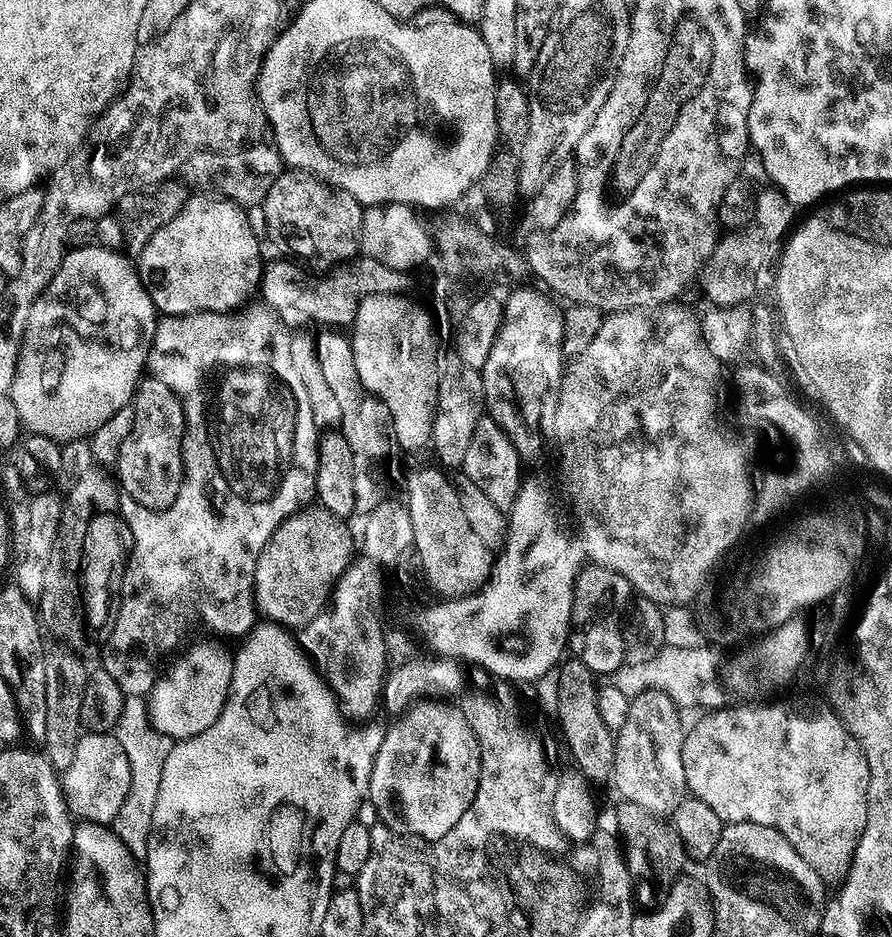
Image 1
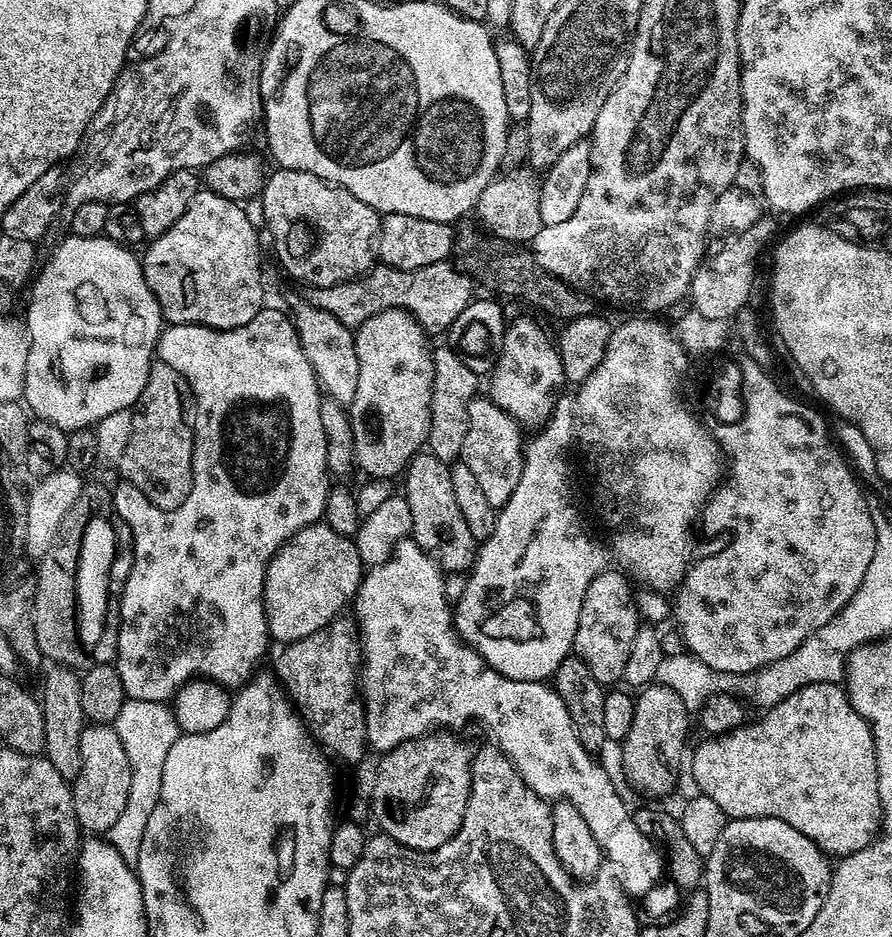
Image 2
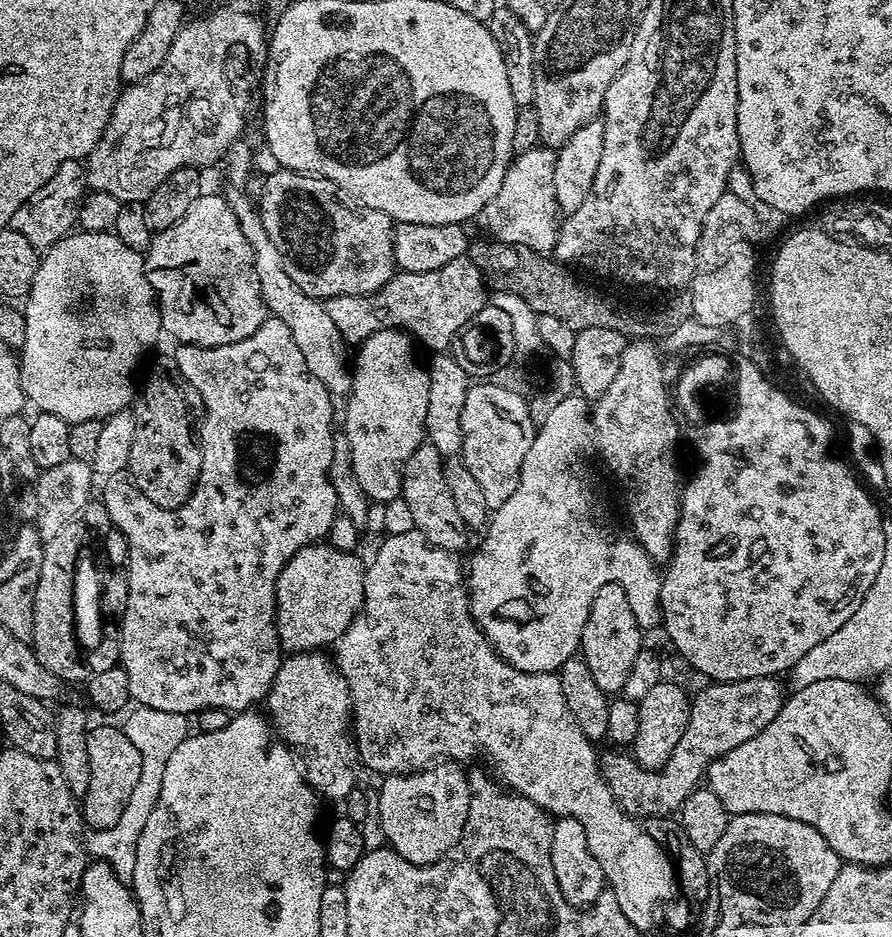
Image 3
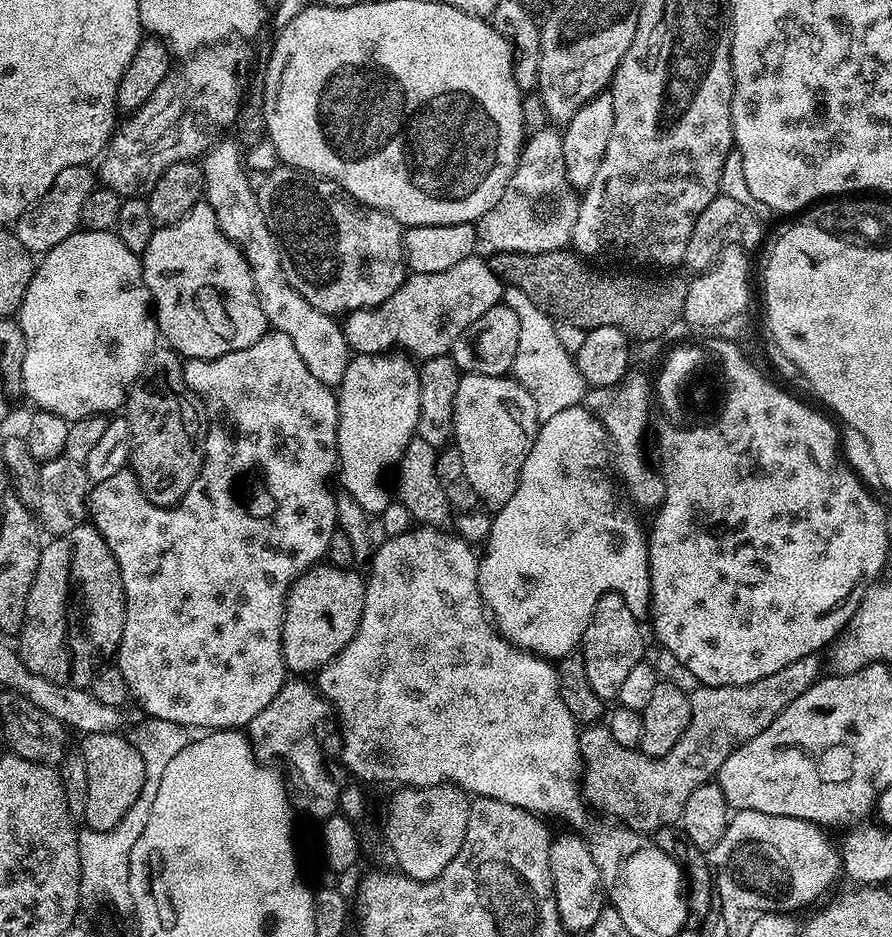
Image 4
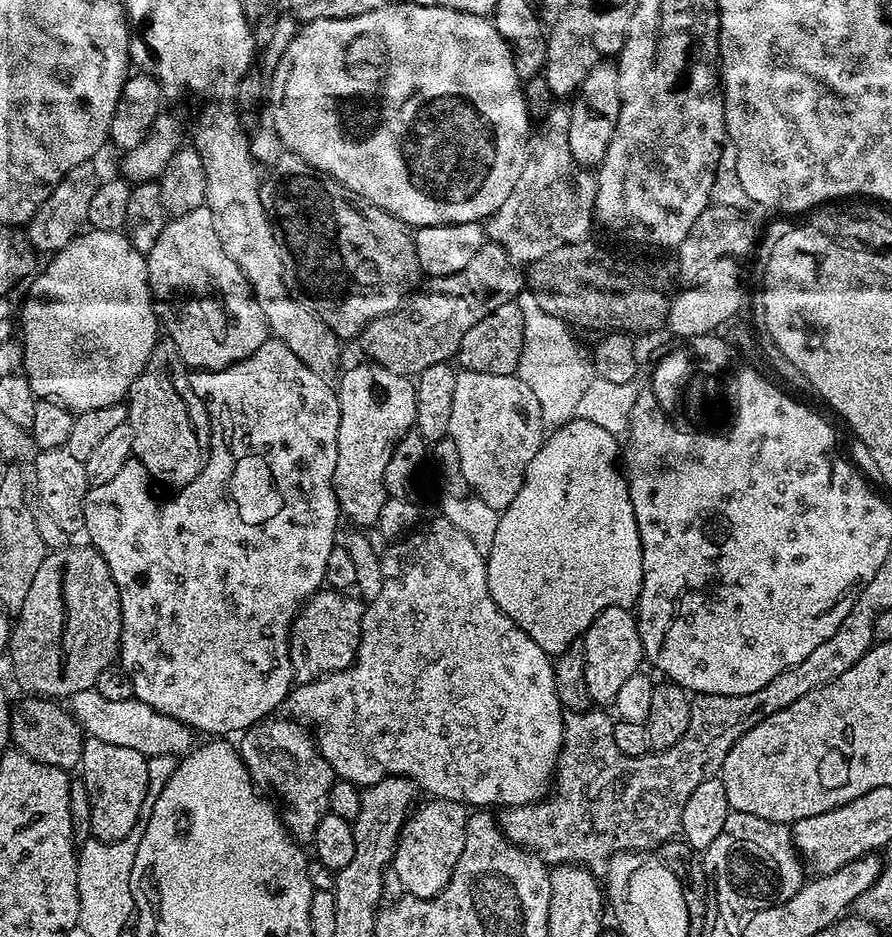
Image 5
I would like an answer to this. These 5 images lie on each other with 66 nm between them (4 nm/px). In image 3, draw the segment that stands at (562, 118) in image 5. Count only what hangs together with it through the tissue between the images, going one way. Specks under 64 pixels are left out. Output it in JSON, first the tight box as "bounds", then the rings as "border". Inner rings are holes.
{"bounds":[474,146,561,253],"border":[[[537,146],[519,153],[508,165],[506,178],[498,186],[498,194],[474,218],[475,223],[484,224],[489,237],[514,246],[526,246],[535,252],[551,253],[556,246],[556,235],[560,233],[561,217],[558,215],[554,190],[554,166],[556,152],[547,146]]]}

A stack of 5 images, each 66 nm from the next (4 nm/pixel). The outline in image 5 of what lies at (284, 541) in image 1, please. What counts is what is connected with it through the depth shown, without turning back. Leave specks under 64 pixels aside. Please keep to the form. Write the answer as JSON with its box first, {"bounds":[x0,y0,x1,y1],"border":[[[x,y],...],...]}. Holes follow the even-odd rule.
{"bounds":[288,590,365,684],"border":[[[321,590],[304,603],[288,639],[292,679],[296,684],[309,684],[348,668],[356,661],[360,631],[364,629],[365,601],[344,590]]]}

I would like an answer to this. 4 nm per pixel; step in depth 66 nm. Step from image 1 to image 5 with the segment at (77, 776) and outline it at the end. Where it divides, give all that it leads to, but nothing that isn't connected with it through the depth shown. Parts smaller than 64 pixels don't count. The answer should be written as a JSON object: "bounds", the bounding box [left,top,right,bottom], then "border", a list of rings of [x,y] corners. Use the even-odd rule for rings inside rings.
{"bounds":[78,739,149,844],"border":[[[85,739],[78,768],[84,771],[82,779],[86,794],[90,794],[90,826],[95,839],[109,844],[137,831],[148,789],[148,761],[149,757],[130,750],[130,746],[110,746],[110,742]]]}

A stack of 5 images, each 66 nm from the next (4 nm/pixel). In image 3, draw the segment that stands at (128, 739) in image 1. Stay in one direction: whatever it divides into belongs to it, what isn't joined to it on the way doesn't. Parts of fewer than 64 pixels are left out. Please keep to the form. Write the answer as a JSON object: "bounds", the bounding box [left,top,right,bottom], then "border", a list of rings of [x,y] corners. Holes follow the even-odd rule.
{"bounds":[86,706,190,878],"border":[[[139,706],[133,707],[124,718],[122,727],[126,738],[130,738],[134,750],[138,750],[138,758],[142,758],[142,774],[138,774],[138,783],[134,785],[130,799],[126,802],[126,810],[122,810],[118,822],[114,822],[114,826],[109,828],[87,833],[86,852],[89,857],[108,864],[117,876],[128,878],[134,870],[134,858],[138,854],[138,838],[142,838],[142,829],[146,827],[146,821],[149,820],[158,802],[158,794],[162,794],[162,774],[166,770],[166,762],[170,762],[170,754],[174,754],[174,750],[178,750],[178,746],[182,746],[182,742],[188,739],[190,720],[182,714],[166,714],[166,710]]]}

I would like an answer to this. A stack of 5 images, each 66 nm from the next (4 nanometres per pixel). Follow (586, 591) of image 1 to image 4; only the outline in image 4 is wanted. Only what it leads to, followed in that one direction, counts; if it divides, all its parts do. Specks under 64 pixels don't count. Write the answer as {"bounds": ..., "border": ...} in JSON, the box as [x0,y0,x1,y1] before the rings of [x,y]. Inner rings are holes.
{"bounds":[579,592,645,702],"border":[[[608,592],[598,602],[586,626],[579,651],[584,653],[586,678],[590,678],[594,694],[598,694],[605,702],[615,701],[619,697],[622,682],[629,677],[630,670],[645,659],[644,636],[640,633],[640,624],[638,617],[630,614],[630,606],[626,606],[624,599],[616,592]]]}

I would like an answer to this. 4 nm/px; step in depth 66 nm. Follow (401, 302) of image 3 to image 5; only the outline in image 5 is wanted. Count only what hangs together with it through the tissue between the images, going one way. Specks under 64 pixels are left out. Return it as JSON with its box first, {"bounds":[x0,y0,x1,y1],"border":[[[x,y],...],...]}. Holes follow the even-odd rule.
{"bounds":[358,242,526,373],"border":[[[485,242],[482,250],[478,250],[478,254],[474,254],[474,259],[468,263],[466,270],[458,270],[458,274],[431,277],[427,281],[428,285],[425,283],[423,287],[413,292],[396,312],[386,314],[364,327],[358,344],[364,347],[365,354],[372,359],[369,361],[381,368],[393,370],[413,368],[419,373],[426,370],[426,366],[434,366],[438,363],[438,356],[431,352],[432,340],[434,343],[440,344],[439,359],[444,362],[451,361],[462,346],[462,338],[473,326],[478,326],[478,322],[482,322],[482,318],[486,318],[486,314],[498,310],[498,306],[513,303],[516,297],[520,295],[526,280],[521,269],[519,272],[516,268],[519,268],[517,261],[508,256],[506,250],[502,250],[502,246]]]}

